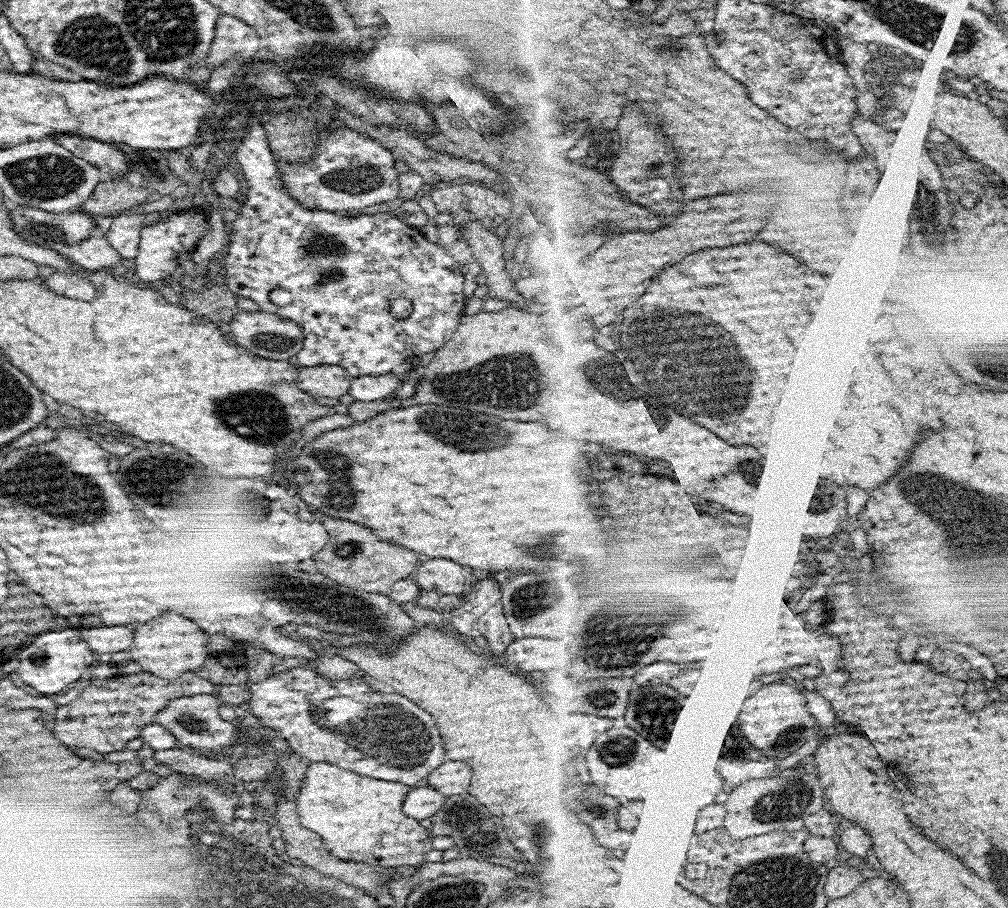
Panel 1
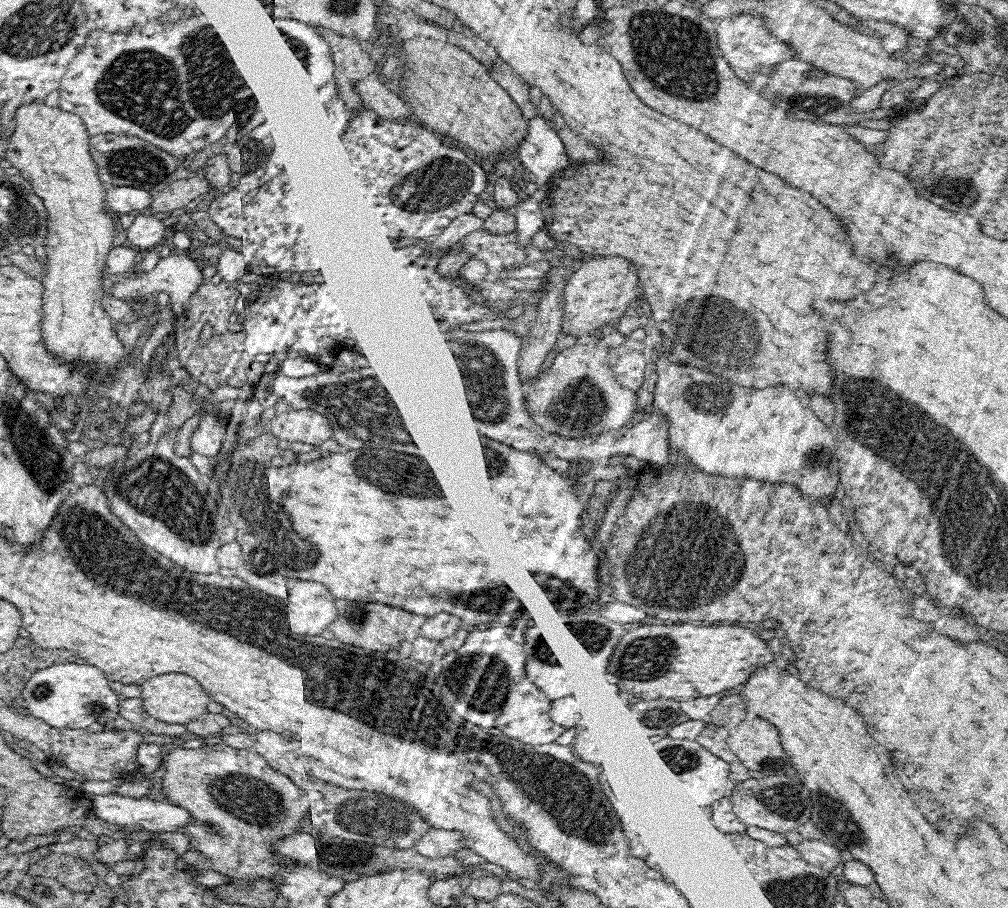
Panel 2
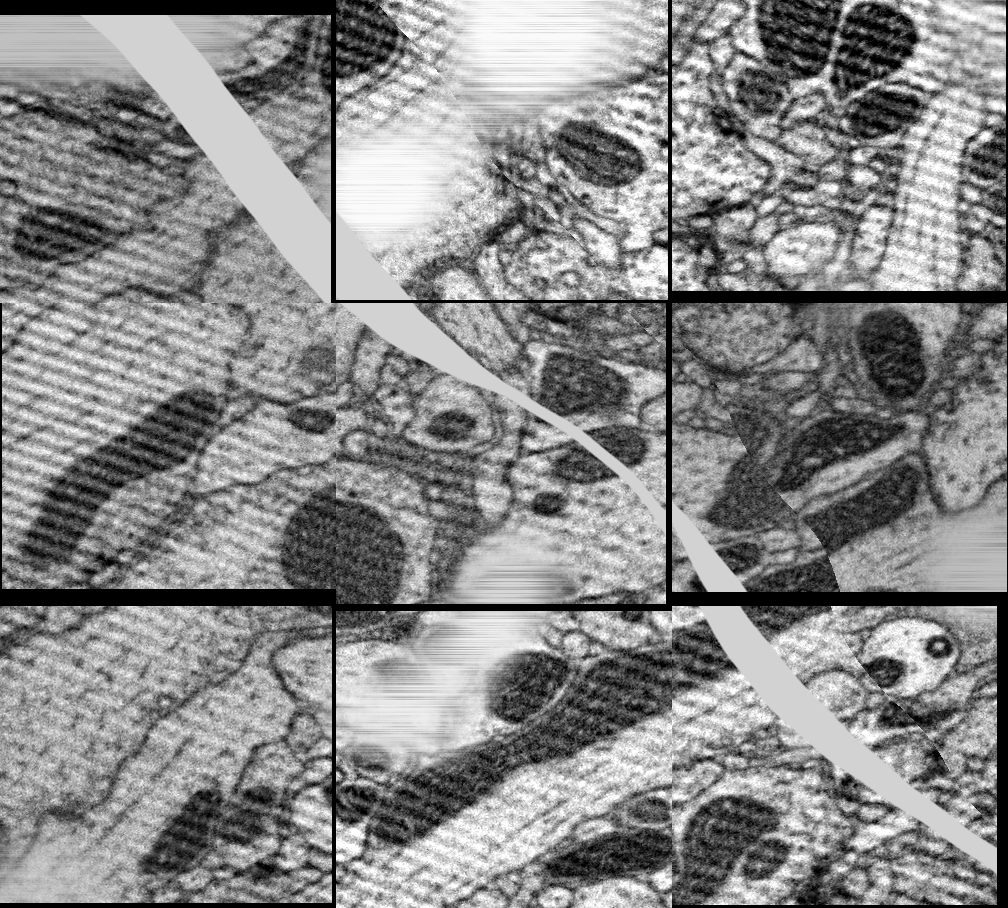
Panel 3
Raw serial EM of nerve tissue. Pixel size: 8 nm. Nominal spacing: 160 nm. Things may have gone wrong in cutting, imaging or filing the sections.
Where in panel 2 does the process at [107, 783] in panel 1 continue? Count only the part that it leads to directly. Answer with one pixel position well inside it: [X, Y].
[35, 806]

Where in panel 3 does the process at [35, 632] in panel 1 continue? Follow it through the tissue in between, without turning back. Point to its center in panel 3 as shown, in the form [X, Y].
[985, 636]

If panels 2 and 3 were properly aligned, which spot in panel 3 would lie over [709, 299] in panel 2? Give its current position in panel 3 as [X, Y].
[319, 328]

